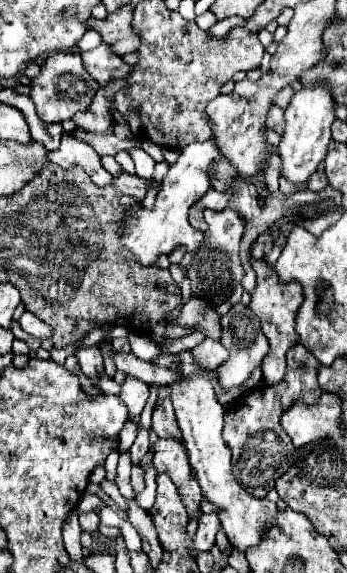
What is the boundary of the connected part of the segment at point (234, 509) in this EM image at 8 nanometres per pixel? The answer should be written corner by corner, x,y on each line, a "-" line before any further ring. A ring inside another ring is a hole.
181,352
181,366
177,368
185,380
175,382
171,388
171,400
175,406
179,430
183,434
183,442
189,450
189,462
195,472
195,478
201,486
203,496
207,502
217,506
217,516
221,520
221,526
231,540
233,548
239,552
245,552
251,546
257,546
261,540
265,540
267,530
271,528
271,522
277,520
277,504
263,498
249,496
239,482
233,476
233,464
231,464
231,450
225,444
221,430
223,430
223,414
225,408
217,402
213,384
209,380
209,374
203,372
195,362
191,352

